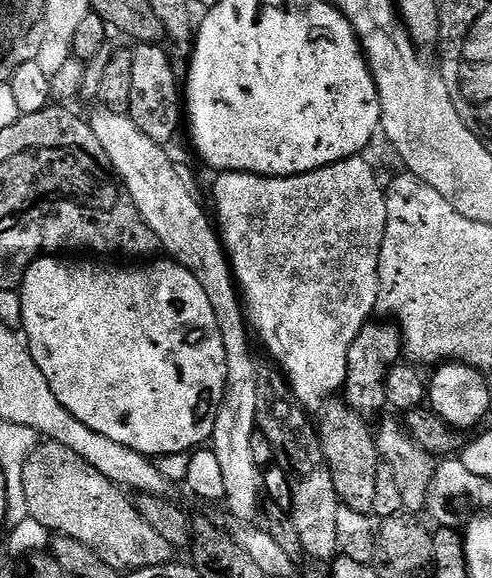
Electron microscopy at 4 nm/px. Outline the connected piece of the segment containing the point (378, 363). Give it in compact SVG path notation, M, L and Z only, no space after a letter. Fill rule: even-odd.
M369 322L362 327L356 340L349 346L348 368L346 369L345 384L342 389L343 401L348 403L358 415L368 420L373 418L382 408L387 407L386 377L399 363L403 355L401 331L397 325L383 322Z

